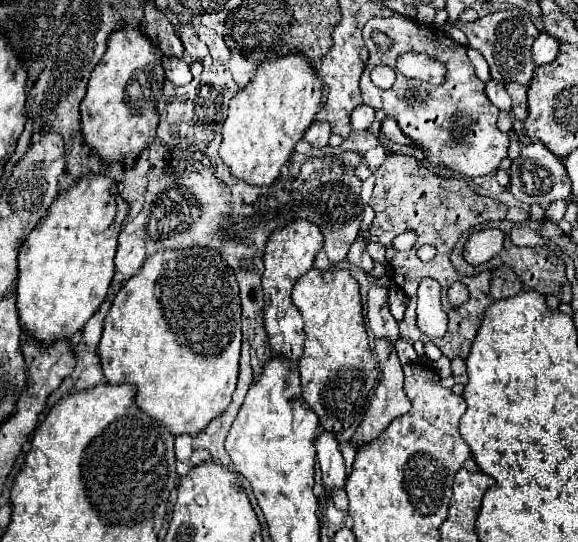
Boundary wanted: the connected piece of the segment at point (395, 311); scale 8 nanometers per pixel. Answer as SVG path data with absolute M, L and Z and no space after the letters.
M397 286L389 288L389 308L391 308L393 318L397 322L401 322L401 318L405 314L405 308L407 308L407 302L405 302L405 296L401 294L401 290Z

